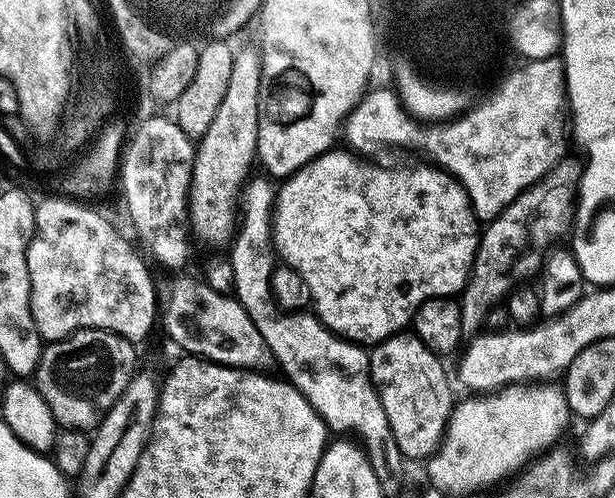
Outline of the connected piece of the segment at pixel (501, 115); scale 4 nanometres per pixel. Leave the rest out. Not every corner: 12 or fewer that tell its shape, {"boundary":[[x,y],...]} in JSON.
{"boundary":[[564,64],[418,125],[369,90],[346,135],[416,146],[491,221],[566,155]]}

